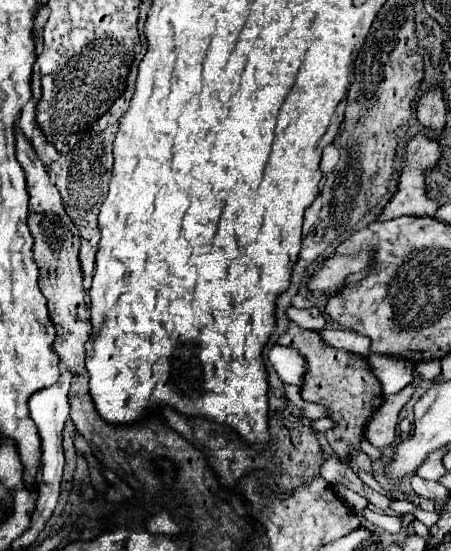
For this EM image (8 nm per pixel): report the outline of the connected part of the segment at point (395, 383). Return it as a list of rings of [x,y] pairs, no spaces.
[[[371,354],[368,357],[368,363],[370,363],[370,369],[374,371],[374,375],[378,375],[384,395],[398,393],[412,381],[415,366],[402,359]]]

